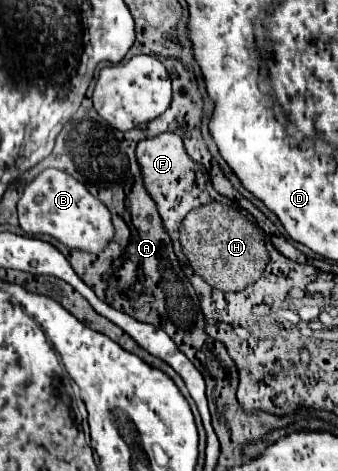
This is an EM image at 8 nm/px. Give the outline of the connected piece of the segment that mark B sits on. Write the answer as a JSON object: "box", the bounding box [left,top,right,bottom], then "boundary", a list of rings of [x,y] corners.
{"box":[18,169,114,253],"boundary":[[[44,169],[26,185],[22,199],[18,201],[18,219],[24,233],[50,235],[66,247],[86,253],[102,253],[114,237],[114,225],[108,207],[88,193],[84,183],[58,169]]]}

